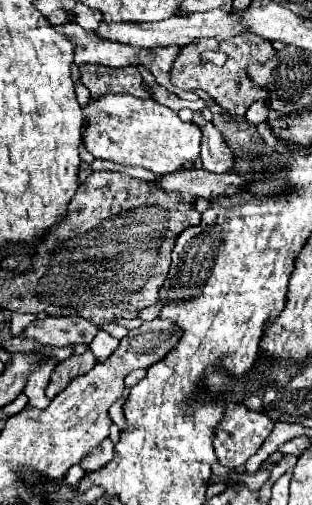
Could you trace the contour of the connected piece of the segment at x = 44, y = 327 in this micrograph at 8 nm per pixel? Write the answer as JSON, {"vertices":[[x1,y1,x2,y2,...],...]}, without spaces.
{"vertices":[[55,315,31,323,25,329,25,337,33,337,43,345,53,345,53,347,75,347,79,343,91,345,97,331,99,327,95,327,83,317]]}

